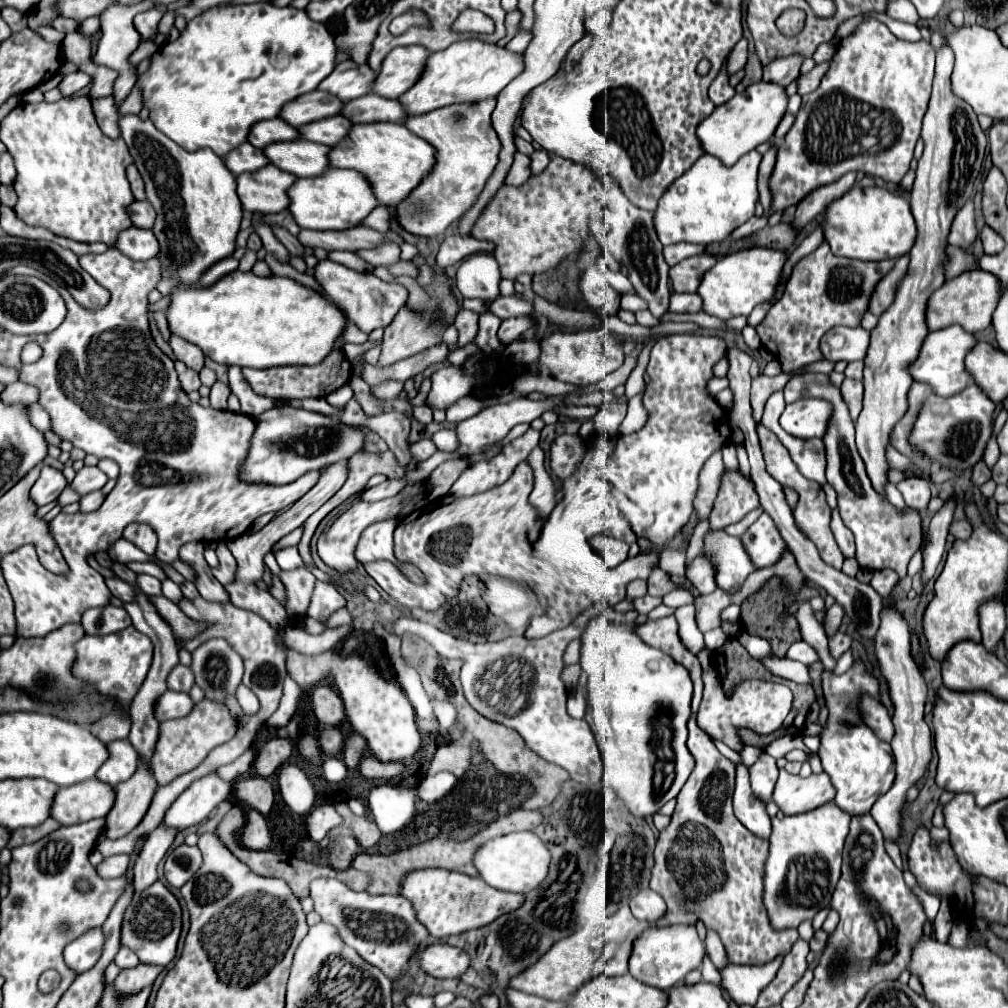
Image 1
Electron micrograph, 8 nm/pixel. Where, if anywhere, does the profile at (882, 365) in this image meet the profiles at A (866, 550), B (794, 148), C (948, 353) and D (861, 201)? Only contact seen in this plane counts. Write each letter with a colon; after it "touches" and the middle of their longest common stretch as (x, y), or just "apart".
A: touches (863, 462)
B: touches (930, 93)
C: touches (918, 357)
D: touches (914, 222)

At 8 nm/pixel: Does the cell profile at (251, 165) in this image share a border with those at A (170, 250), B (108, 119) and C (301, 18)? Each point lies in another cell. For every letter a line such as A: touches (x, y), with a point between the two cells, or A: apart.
A: touches (228, 168)
B: apart
C: touches (235, 148)

